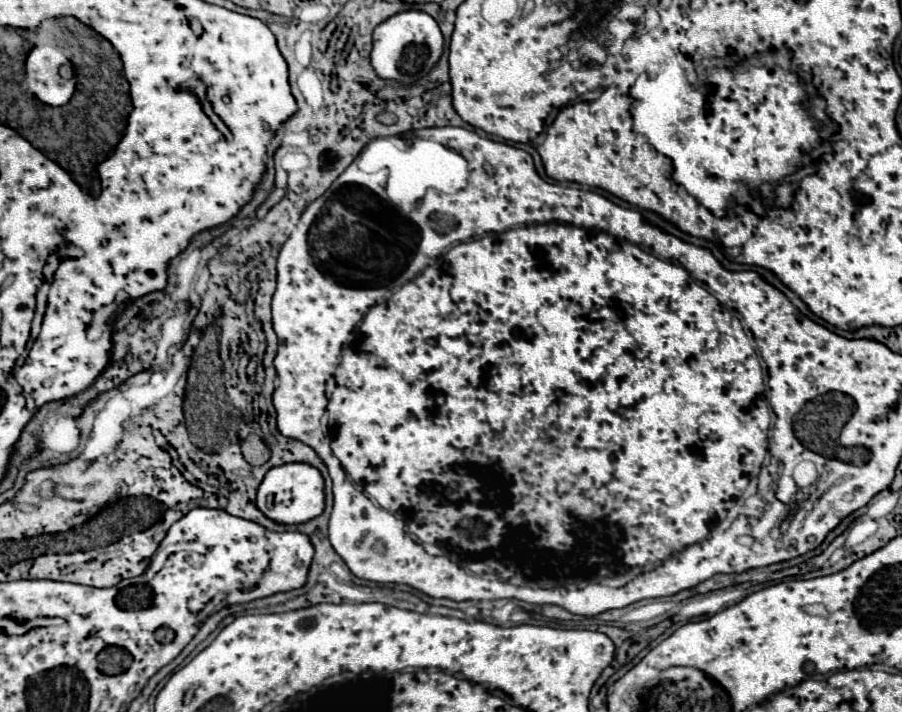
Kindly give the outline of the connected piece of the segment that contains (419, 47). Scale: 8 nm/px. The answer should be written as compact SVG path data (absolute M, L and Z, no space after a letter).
M417 9L395 13L393 17L385 19L373 31L373 51L371 51L371 65L381 79L393 79L403 85L413 85L421 77L425 77L435 63L439 61L443 51L443 35L437 21Z

